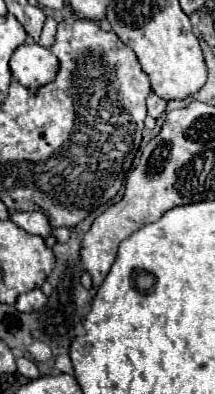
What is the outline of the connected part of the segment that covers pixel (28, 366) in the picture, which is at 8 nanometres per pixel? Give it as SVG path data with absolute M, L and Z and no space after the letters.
M16 358L16 364L18 364L18 374L22 374L22 376L26 376L26 378L38 378L40 376L40 372L38 372L38 368L36 368L36 364L30 360L30 358Z

